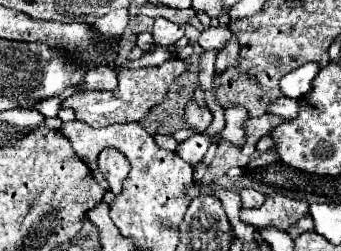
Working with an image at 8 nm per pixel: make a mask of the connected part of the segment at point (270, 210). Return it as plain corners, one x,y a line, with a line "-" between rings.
270,196
270,198
266,198
262,208
242,208
240,220
258,230
266,228
266,226
276,226
280,230
288,230
304,214
308,214
306,202
294,200
289,196

